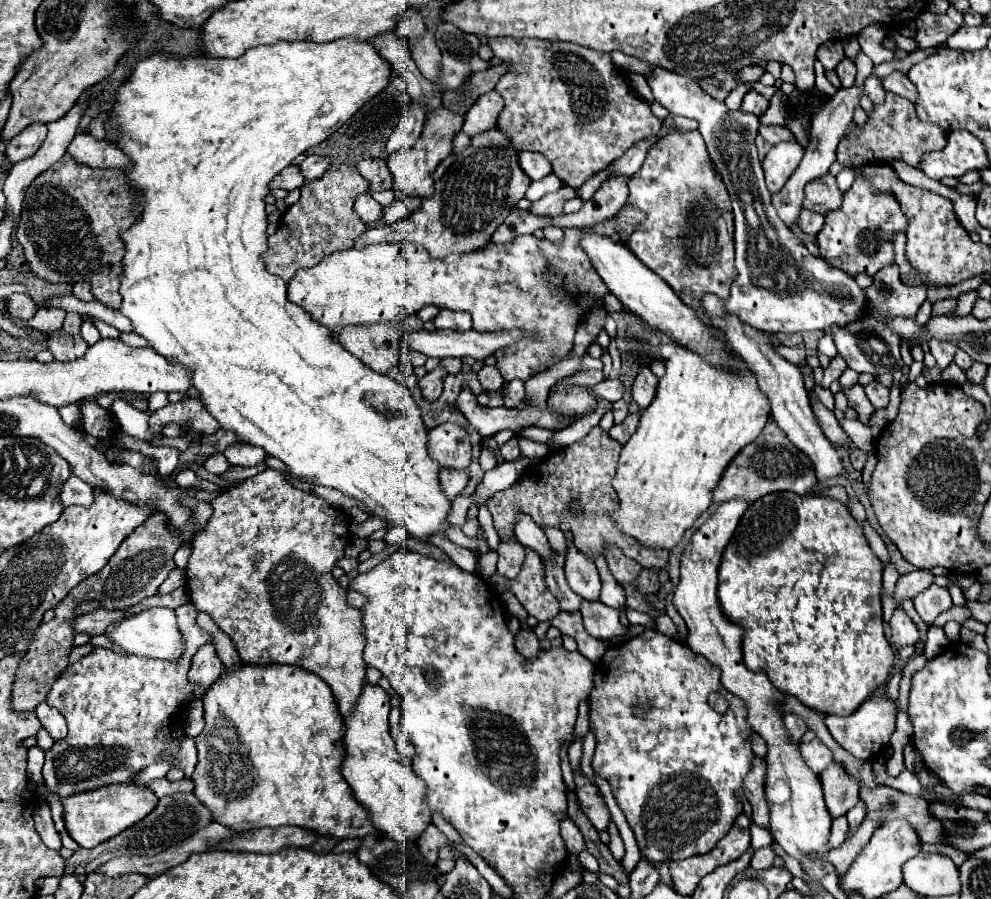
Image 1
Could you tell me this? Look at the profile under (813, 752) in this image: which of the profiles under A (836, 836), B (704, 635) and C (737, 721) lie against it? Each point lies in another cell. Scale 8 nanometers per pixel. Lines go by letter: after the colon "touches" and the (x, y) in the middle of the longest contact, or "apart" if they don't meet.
A: apart
B: touches (805, 761)
C: apart

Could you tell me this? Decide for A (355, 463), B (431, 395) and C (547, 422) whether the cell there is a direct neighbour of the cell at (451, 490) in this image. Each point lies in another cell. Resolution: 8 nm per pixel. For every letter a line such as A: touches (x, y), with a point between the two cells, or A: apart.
A: touches (442, 488)
B: apart
C: apart

